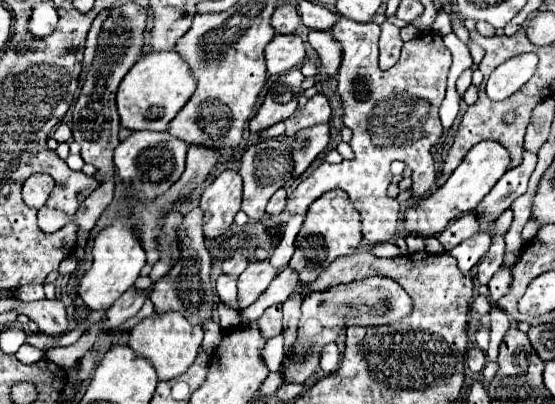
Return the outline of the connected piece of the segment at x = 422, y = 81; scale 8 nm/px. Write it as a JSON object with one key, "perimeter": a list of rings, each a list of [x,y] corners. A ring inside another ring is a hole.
{"perimeter":[[[344,16],[338,18],[330,34],[342,46],[342,64],[338,70],[338,94],[344,106],[344,124],[352,130],[352,140],[348,142],[354,158],[342,160],[340,164],[322,162],[308,178],[304,178],[288,198],[286,210],[290,214],[304,216],[308,206],[320,198],[324,192],[342,188],[354,208],[360,212],[362,232],[370,244],[390,242],[398,228],[398,202],[386,196],[388,182],[392,180],[390,162],[404,160],[412,168],[412,198],[424,198],[434,182],[436,170],[430,148],[442,136],[442,124],[438,108],[446,92],[446,76],[452,64],[452,54],[444,46],[442,36],[422,34],[405,42],[398,62],[390,70],[378,66],[378,38],[380,26],[360,24]],[[424,138],[424,146],[414,146]]]}

